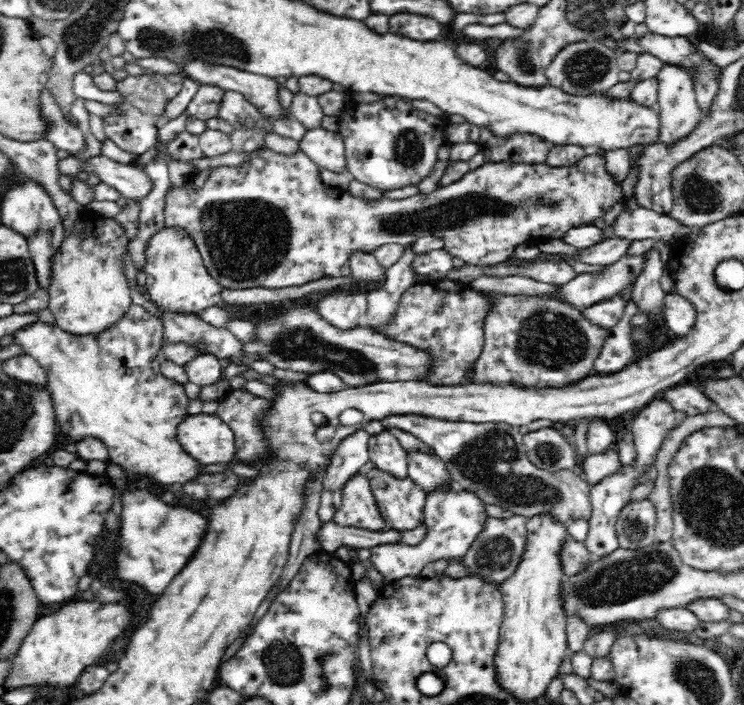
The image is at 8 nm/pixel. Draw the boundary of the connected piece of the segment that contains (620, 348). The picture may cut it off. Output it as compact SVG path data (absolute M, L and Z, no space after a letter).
M629 300L625 315L609 329L611 334L603 344L598 358L594 360L594 374L611 375L638 359L630 326L630 316L636 313L634 300Z

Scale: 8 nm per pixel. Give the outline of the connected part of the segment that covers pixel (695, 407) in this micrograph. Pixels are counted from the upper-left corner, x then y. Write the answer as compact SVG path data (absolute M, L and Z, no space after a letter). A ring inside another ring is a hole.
M680 384L670 387L660 393L658 397L668 401L676 410L690 416L706 414L706 412L710 412L710 408L714 404L714 401L695 384Z

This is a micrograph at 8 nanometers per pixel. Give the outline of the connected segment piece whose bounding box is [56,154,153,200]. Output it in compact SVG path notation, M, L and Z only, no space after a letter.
M70 154L67 158L58 159L58 175L78 176L86 172L96 176L100 183L116 188L119 194L127 199L142 199L150 193L152 180L144 170L122 164L104 155L94 156L90 160L78 160Z

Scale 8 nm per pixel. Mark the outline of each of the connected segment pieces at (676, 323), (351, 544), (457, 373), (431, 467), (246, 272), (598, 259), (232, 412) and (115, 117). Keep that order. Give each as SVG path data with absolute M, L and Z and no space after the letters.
M674 292L666 293L663 321L678 338L688 334L694 320L696 309L690 301Z
M337 522L323 523L316 539L320 552L334 554L342 547L355 549L372 549L374 546L387 543L400 543L401 532L390 529L388 532L371 532L354 526L342 526Z
M444 278L428 283L416 282L401 296L396 316L381 334L398 342L422 346L435 356L431 373L425 378L436 386L465 384L464 376L471 374L476 358L484 346L484 314L488 299L470 286Z
M429 447L426 450L406 450L409 477L420 485L425 492L448 484L451 476L441 458Z
M260 146L257 150L251 152L250 158L242 166L218 166L217 169L213 170L212 175L208 176L208 180L204 182L204 186L199 190L194 190L191 184L186 184L182 188L172 188L167 194L165 204L165 226L178 226L187 231L196 243L205 267L223 289L238 290L258 287L273 289L300 286L322 277L348 276L351 274L350 263L352 253L360 251L362 253L374 254L379 246L387 244L399 244L406 247L417 238L422 238L428 234L442 239L444 241L444 249L453 257L460 257L467 264L488 266L496 264L496 262L504 262L504 260L514 257L515 248L518 245L528 244L532 240L536 242L542 237L560 238L570 228L582 225L594 225L595 220L601 217L604 218L606 210L610 206L617 204L623 196L625 196L623 189L612 179L612 176L610 176L610 173L606 169L605 157L596 154L586 155L582 157L580 162L576 162L576 164L561 167L547 165L545 162L533 165L502 161L485 162L482 166L476 167L476 170L468 171L468 174L465 174L458 182L454 182L450 186L438 187L437 190L429 194L415 194L415 196L401 200L386 199L384 197L380 200L364 201L349 195L338 187L325 184L321 179L321 168L307 154L304 154L299 147L292 154L284 154L266 146Z
M608 238L604 242L600 241L598 244L581 249L579 255L572 256L579 259L580 262L591 264L594 266L608 266L618 262L626 250L630 248L633 240L627 238Z
M230 389L227 393L218 399L218 407L215 414L220 417L227 425L231 427L235 434L237 462L252 464L252 462L264 464L269 461L271 456L271 442L269 436L265 433L263 418L271 411L274 399L255 396L244 389Z
M146 69L140 76L127 76L118 81L116 91L124 96L124 102L118 106L120 114L110 114L104 118L105 135L113 140L122 150L141 155L150 150L159 140L159 124L166 116L166 105L182 89L183 74L162 75Z

